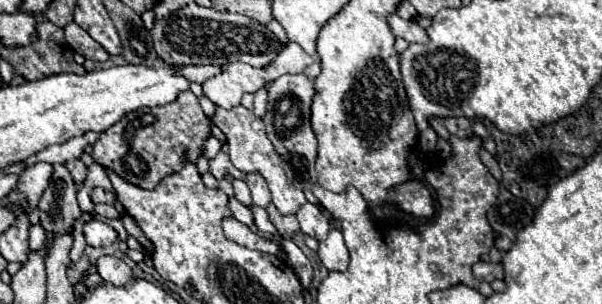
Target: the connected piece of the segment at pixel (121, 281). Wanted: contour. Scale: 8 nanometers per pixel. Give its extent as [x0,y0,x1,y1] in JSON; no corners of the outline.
[95,255,133,285]

